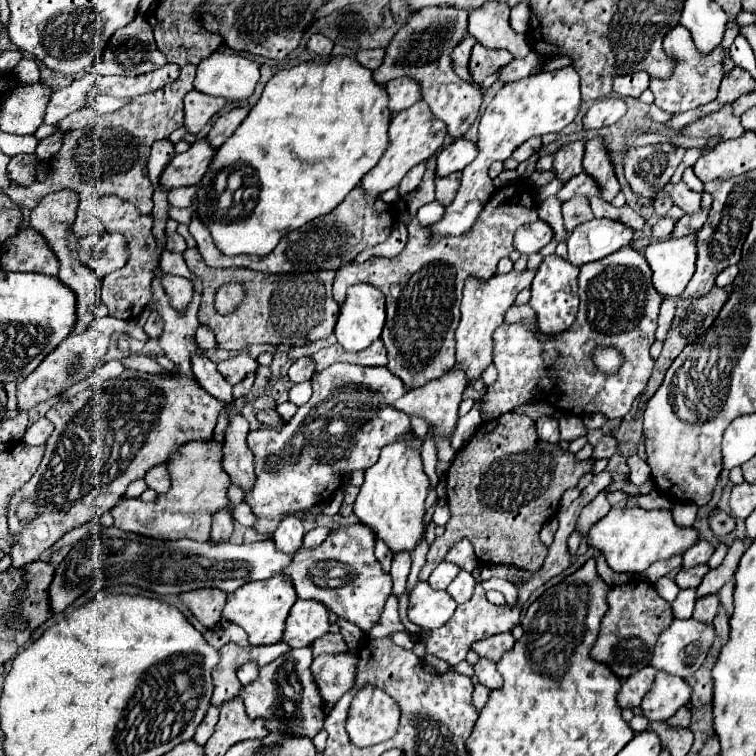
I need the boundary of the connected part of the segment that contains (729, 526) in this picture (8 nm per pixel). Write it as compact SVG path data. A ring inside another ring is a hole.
M717 510L715 514L709 516L709 526L711 526L713 534L717 538L721 538L721 536L731 534L735 530L735 518L729 516L729 514L725 514L725 512L721 512L721 510Z

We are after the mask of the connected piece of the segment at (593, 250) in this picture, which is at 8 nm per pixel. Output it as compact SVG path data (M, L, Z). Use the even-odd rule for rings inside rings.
M589 220L579 224L567 238L567 262L583 266L601 260L627 246L633 240L633 230L615 220Z

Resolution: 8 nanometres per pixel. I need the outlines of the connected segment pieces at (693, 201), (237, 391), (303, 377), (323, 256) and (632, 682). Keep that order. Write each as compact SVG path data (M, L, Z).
M667 184L659 194L657 194L657 198L659 196L665 196L665 194L671 194L671 198L673 198L673 202L675 202L675 206L679 206L685 214L691 214L691 212L699 212L699 204L701 204L701 194L697 194L697 192L693 192L693 190L689 190L685 184Z
M251 374L251 376L245 376L239 384L235 384L233 386L233 396L235 398L241 398L241 396L245 396L249 390L251 390L251 386L253 386L253 380L255 380L255 374Z
M299 358L297 362L293 362L293 366L287 372L287 378L295 384L307 382L307 380L311 380L311 376L313 376L313 360L311 358Z
M355 188L333 212L311 220L309 224L301 226L299 230L289 232L289 236L285 236L269 256L245 256L245 254L243 256L223 256L215 248L211 234L207 234L207 228L201 224L201 220L197 216L193 216L193 220L189 224L189 232L197 240L197 250L201 252L203 260L213 268L251 268L251 270L265 272L265 274L289 274L289 272L341 268L349 260L355 260L355 256L361 250L385 242L391 234L393 216L395 216L395 210L389 204L385 204L381 198L363 196L363 190Z
M647 666L639 672L633 672L621 686L619 694L617 694L617 704L621 708L635 708L641 704L645 692L653 686L653 680L655 680L655 674L657 670Z

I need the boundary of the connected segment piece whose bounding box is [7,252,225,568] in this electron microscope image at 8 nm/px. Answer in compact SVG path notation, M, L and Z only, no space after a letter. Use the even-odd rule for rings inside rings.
M163 252L161 272L183 276L195 284L195 296L186 311L180 313L167 300L161 278L155 278L154 301L148 306L165 320L159 344L167 358L175 360L179 374L163 378L125 370L119 378L113 378L103 386L91 386L71 400L61 400L47 412L47 420L55 424L55 430L45 444L47 454L35 476L11 496L7 506L7 520L11 520L9 534L17 536L17 544L11 552L13 568L23 568L25 564L39 560L63 534L111 510L125 496L125 490L133 480L143 478L153 466L165 464L179 446L193 440L205 442L213 436L217 416L225 406L195 382L189 364L199 326L196 300L201 300L201 280L191 274L181 254ZM25 496L35 498L39 506L39 518L29 524L15 516L15 508Z

